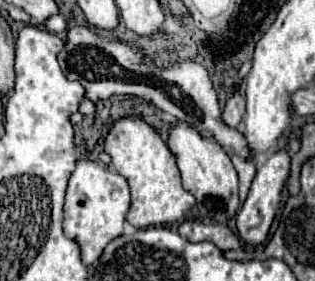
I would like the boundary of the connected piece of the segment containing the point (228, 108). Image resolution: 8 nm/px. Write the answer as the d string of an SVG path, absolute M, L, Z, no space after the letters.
M235 92L235 94L227 100L221 118L223 118L223 122L225 122L229 128L237 128L237 126L241 124L241 120L243 120L243 114L245 114L245 98Z

